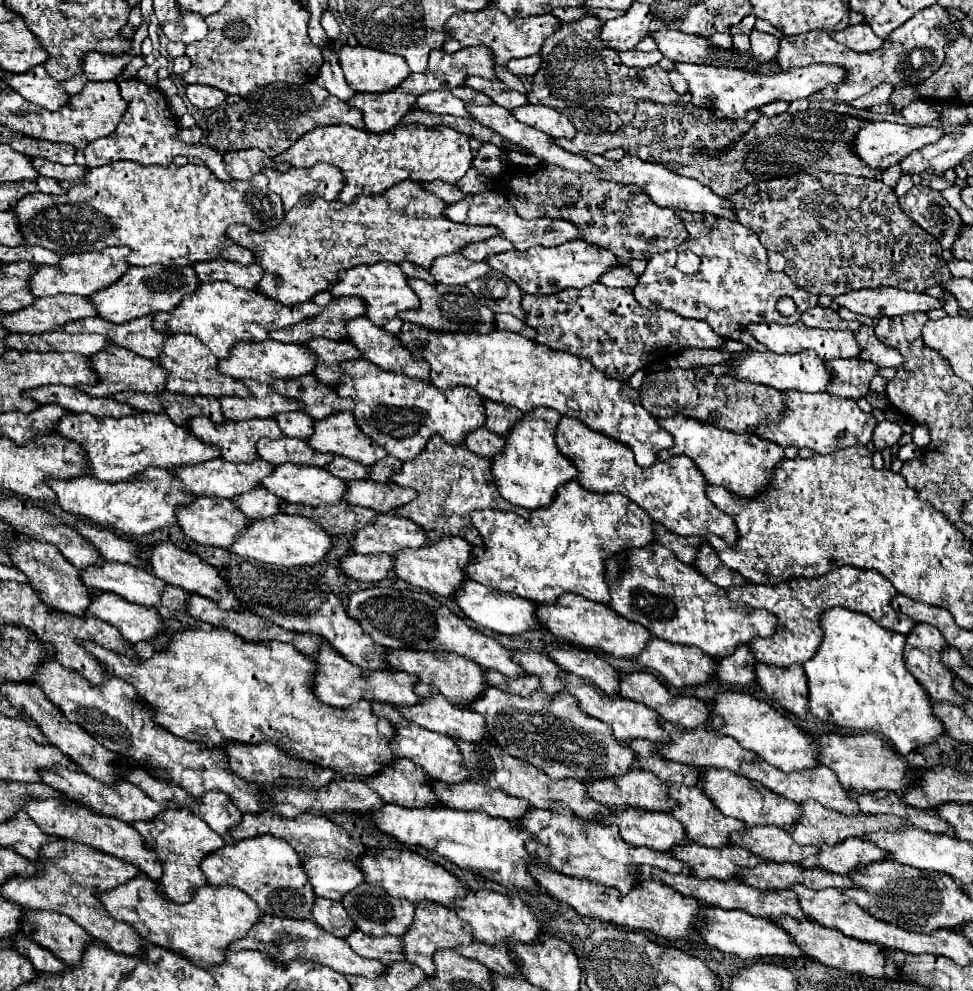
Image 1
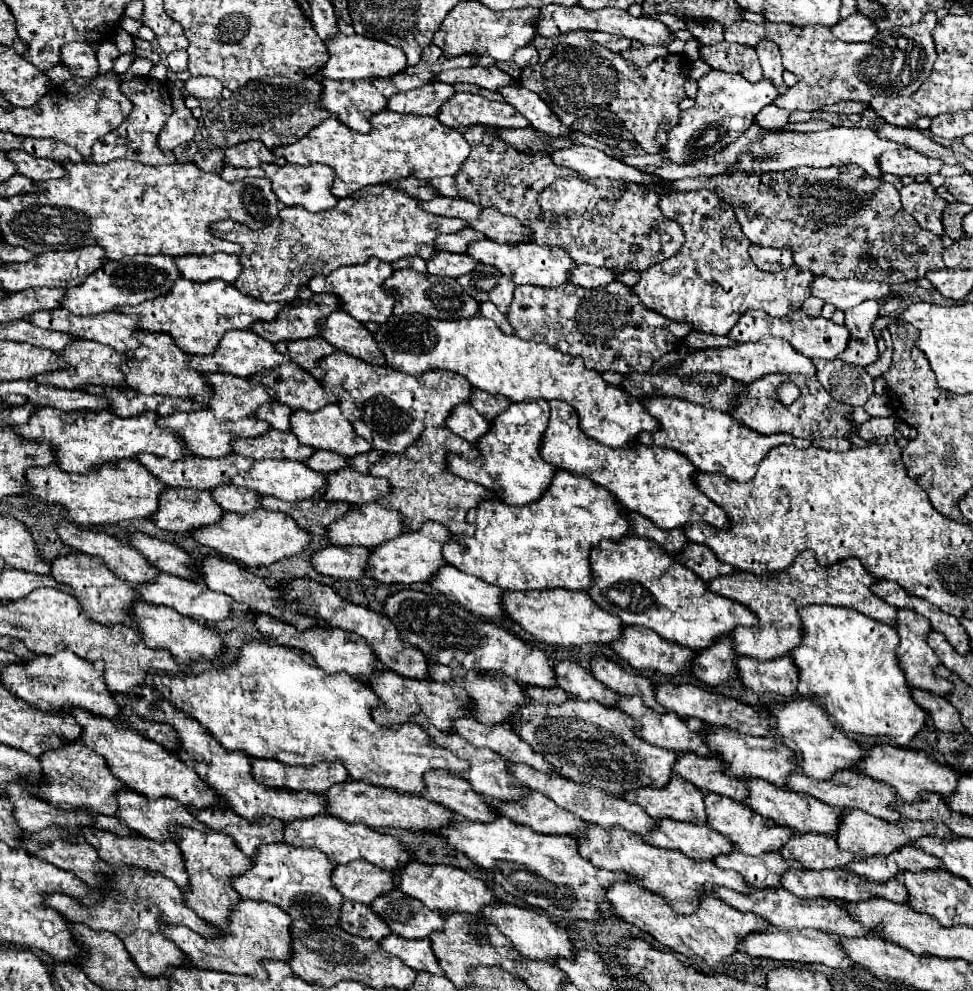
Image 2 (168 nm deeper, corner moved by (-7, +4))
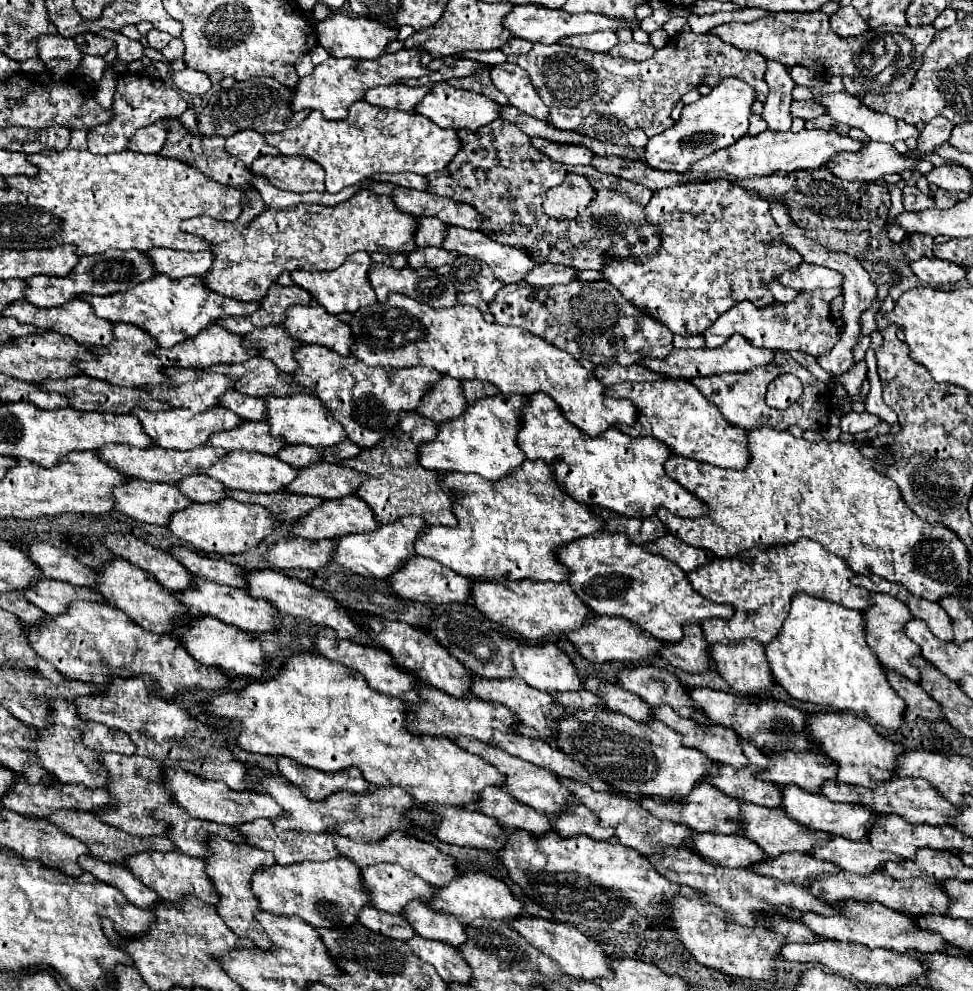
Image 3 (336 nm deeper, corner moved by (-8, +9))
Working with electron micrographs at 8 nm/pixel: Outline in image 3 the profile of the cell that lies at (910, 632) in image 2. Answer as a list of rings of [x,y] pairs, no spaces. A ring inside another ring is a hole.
[[[874,593],[872,595],[872,605],[868,609],[862,611],[862,617],[864,617],[864,631],[866,631],[866,643],[868,647],[876,653],[878,661],[888,667],[888,669],[894,669],[896,673],[908,677],[910,681],[918,681],[918,669],[914,665],[910,665],[910,659],[914,655],[920,653],[920,647],[914,645],[914,641],[904,635],[904,625],[906,621],[912,619],[908,607],[902,603],[902,601],[896,601],[894,597],[890,595],[884,595],[884,593]]]

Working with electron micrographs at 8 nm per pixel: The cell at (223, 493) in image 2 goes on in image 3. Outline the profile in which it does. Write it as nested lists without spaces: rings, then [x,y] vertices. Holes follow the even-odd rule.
[[[202,473],[184,477],[184,481],[178,481],[176,487],[194,503],[212,503],[226,497],[226,487],[220,485],[220,481],[214,481],[212,477],[206,477]]]

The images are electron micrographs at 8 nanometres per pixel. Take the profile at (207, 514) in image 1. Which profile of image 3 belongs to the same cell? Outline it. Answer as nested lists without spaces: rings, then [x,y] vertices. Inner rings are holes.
[[[130,479],[124,485],[116,485],[114,511],[132,517],[136,521],[166,525],[172,511],[180,511],[190,505],[188,497],[168,483],[146,483]]]

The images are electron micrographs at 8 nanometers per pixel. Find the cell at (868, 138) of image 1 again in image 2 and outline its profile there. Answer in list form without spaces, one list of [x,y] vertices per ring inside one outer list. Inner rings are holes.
[[[839,126],[839,128],[831,128],[831,130],[823,130],[823,132],[813,132],[813,134],[791,134],[791,132],[777,132],[777,134],[767,134],[763,140],[753,142],[751,150],[745,152],[743,156],[739,156],[737,162],[737,170],[743,172],[785,172],[785,170],[793,170],[799,166],[813,166],[813,168],[827,168],[827,166],[849,166],[855,164],[859,168],[863,168],[869,176],[873,178],[881,178],[881,170],[879,170],[879,162],[875,162],[875,158],[879,158],[879,154],[887,152],[887,150],[901,150],[903,146],[899,146],[897,142],[891,142],[879,134],[875,134],[875,130],[871,128],[847,128],[847,126]]]

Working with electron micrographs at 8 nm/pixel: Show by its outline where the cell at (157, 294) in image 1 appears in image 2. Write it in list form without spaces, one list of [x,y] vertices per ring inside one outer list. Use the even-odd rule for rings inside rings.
[[[131,256],[131,258],[123,258],[119,262],[107,262],[95,274],[91,274],[83,284],[67,290],[67,294],[63,298],[63,308],[67,308],[69,312],[73,312],[77,316],[113,312],[127,304],[135,306],[145,300],[169,294],[171,286],[179,278],[181,278],[181,274],[175,266],[175,258],[171,258],[171,256]]]

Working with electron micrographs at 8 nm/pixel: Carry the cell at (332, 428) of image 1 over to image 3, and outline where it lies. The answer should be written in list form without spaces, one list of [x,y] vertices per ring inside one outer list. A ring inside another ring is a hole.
[[[300,393],[300,395],[292,395],[292,397],[264,397],[264,403],[268,405],[268,411],[264,411],[264,415],[266,415],[266,423],[272,431],[272,437],[280,437],[280,439],[284,437],[284,441],[290,445],[304,443],[314,449],[324,449],[324,447],[338,445],[340,441],[346,439],[342,425],[338,425],[338,421],[334,421],[334,417],[328,413],[324,403],[314,395]]]

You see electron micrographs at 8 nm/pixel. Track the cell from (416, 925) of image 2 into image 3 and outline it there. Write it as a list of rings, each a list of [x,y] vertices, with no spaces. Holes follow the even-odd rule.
[[[410,901],[406,909],[408,911],[404,913],[404,917],[408,919],[408,923],[414,927],[418,935],[426,939],[446,941],[454,947],[460,947],[464,945],[464,941],[468,941],[464,923],[458,917],[448,917],[446,913],[432,911],[428,905],[420,901]]]

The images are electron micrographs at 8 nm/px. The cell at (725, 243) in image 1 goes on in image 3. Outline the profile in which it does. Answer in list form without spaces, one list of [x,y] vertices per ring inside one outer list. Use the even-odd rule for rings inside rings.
[[[716,179],[706,183],[684,183],[660,189],[646,205],[646,221],[660,233],[660,251],[656,257],[606,259],[602,277],[612,283],[626,301],[634,303],[652,319],[666,325],[678,335],[700,335],[712,321],[736,303],[750,299],[754,305],[772,305],[774,297],[766,289],[766,281],[774,281],[782,271],[796,269],[802,263],[800,253],[784,245],[780,229],[770,213],[766,199],[746,191],[736,179]]]

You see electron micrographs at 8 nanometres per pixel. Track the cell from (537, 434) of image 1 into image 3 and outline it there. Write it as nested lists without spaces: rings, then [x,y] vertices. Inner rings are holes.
[[[498,393],[494,397],[484,397],[476,403],[468,403],[460,417],[440,423],[436,437],[420,445],[420,465],[432,471],[476,473],[488,481],[500,481],[524,463],[524,453],[516,445],[516,433],[520,427],[518,419],[526,403],[528,397],[514,393]]]

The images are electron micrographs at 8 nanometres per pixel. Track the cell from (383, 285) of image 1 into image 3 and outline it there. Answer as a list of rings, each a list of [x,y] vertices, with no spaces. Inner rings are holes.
[[[358,251],[358,253],[352,253],[352,257],[348,257],[348,261],[344,261],[344,265],[340,265],[336,271],[324,271],[324,273],[314,271],[314,273],[310,273],[310,271],[300,269],[300,271],[292,271],[290,277],[292,277],[294,285],[312,293],[310,297],[314,299],[314,303],[324,307],[328,313],[332,313],[332,315],[354,313],[360,307],[376,303],[376,295],[374,295],[372,287],[368,285],[370,263],[372,263],[370,255],[364,251]]]

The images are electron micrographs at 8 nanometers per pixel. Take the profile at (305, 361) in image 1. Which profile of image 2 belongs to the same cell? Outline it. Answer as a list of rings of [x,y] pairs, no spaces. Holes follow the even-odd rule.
[[[231,330],[231,334],[225,334],[219,342],[219,348],[215,354],[209,356],[191,356],[191,368],[209,374],[209,372],[223,372],[223,374],[233,374],[233,376],[255,376],[263,370],[273,370],[275,366],[281,366],[283,362],[289,362],[287,356],[279,354],[271,342],[265,338],[257,336],[251,330]]]

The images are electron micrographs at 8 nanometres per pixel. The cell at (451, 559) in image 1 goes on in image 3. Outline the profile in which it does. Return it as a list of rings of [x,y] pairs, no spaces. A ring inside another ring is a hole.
[[[418,515],[410,517],[398,517],[394,523],[380,525],[380,529],[374,529],[372,533],[352,533],[348,537],[340,537],[336,541],[336,549],[332,559],[342,565],[344,569],[358,573],[368,579],[386,579],[394,571],[402,567],[402,563],[414,555],[414,541],[426,527],[424,519]]]

